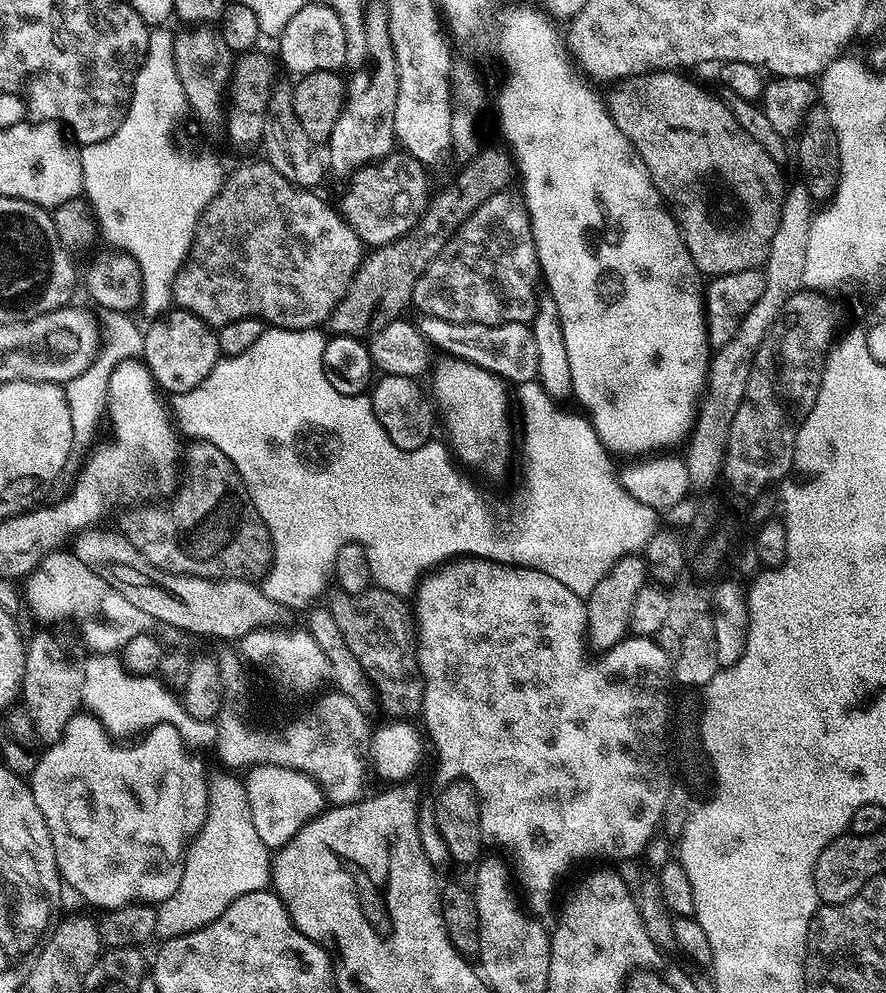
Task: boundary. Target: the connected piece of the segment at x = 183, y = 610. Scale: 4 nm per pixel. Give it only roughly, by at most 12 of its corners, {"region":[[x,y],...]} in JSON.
{"region":[[127,535],[74,555],[157,625],[238,642],[285,609],[250,580],[183,576]]}

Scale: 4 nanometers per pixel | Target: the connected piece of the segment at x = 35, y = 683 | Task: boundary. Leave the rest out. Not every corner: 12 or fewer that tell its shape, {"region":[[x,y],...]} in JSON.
{"region":[[52,632],[24,649],[22,707],[53,744],[81,711],[81,657]]}

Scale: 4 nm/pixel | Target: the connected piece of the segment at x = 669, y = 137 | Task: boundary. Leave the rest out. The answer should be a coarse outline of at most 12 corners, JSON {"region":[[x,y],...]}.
{"region":[[672,70],[606,103],[705,277],[763,269],[781,165]]}

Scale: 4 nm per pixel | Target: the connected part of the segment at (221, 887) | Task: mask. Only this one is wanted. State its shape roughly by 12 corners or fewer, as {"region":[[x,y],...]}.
{"region":[[216,775],[161,937],[214,922],[272,882],[241,777]]}

